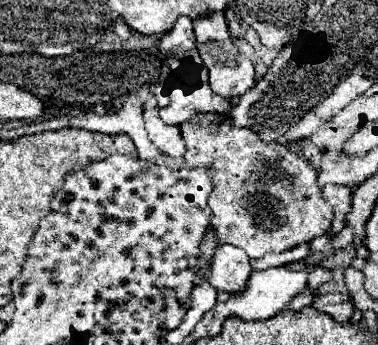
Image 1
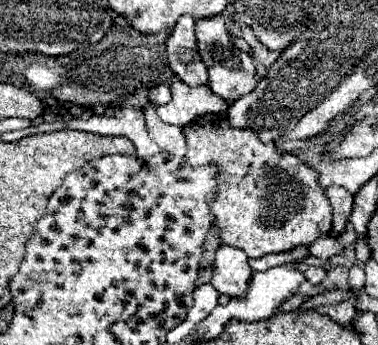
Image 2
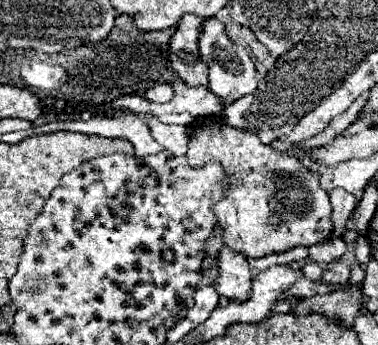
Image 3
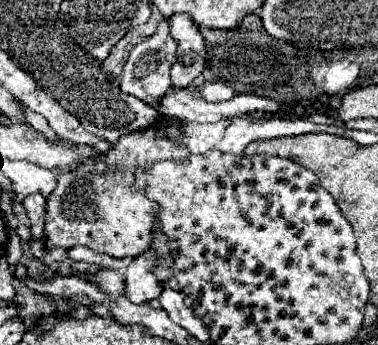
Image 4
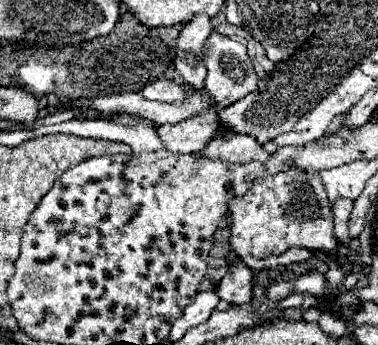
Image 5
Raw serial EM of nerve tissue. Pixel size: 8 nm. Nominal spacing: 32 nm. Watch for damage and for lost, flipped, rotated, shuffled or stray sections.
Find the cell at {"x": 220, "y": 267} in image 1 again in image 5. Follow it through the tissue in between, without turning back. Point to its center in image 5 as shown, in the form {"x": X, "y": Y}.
{"x": 236, "y": 288}

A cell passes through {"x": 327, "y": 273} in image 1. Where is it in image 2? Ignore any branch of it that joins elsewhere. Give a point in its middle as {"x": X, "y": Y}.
{"x": 315, "y": 275}

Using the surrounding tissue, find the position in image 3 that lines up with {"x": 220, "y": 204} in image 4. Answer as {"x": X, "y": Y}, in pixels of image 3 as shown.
{"x": 157, "y": 204}

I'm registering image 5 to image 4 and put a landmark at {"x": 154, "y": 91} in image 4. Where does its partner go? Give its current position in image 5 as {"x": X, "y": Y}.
{"x": 223, "y": 91}

